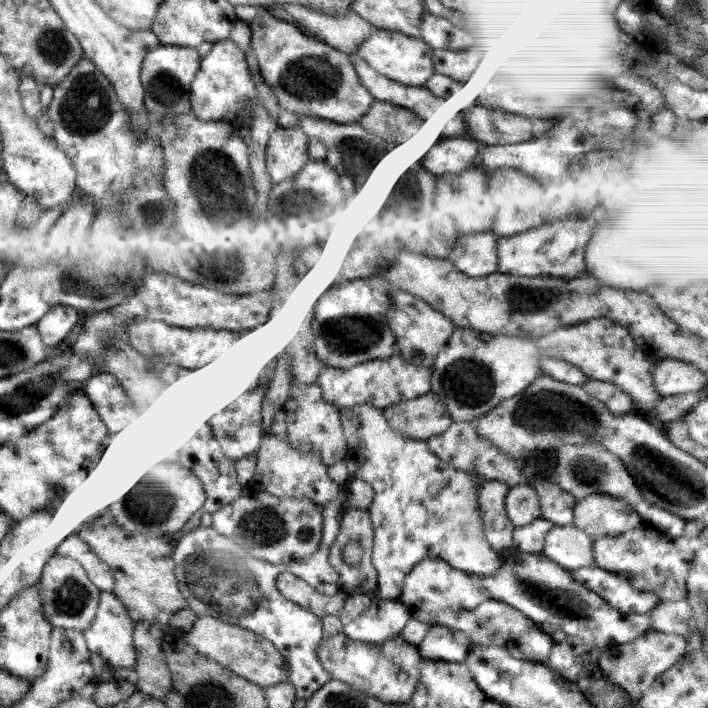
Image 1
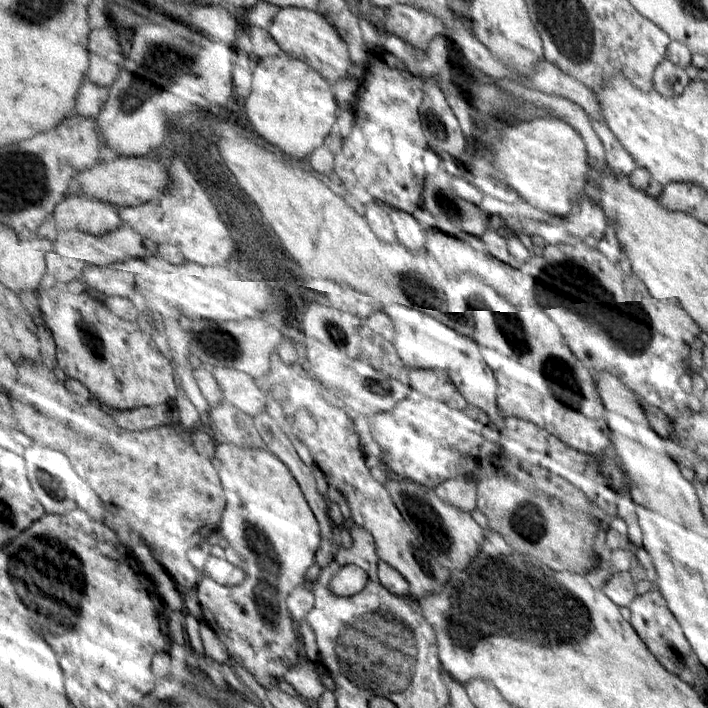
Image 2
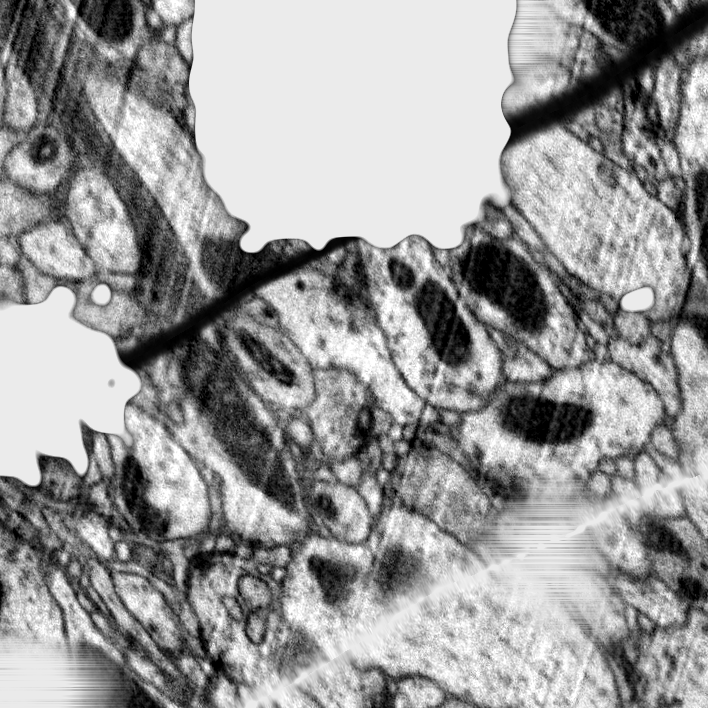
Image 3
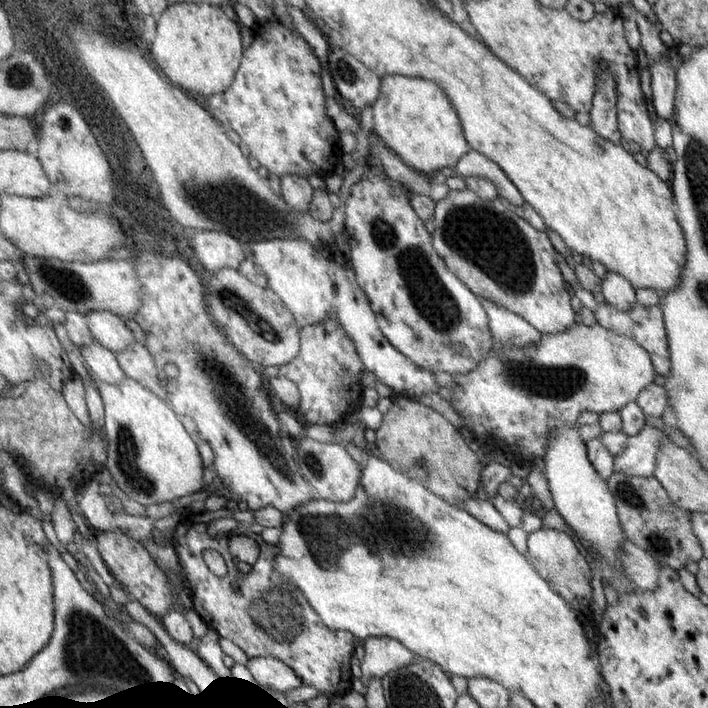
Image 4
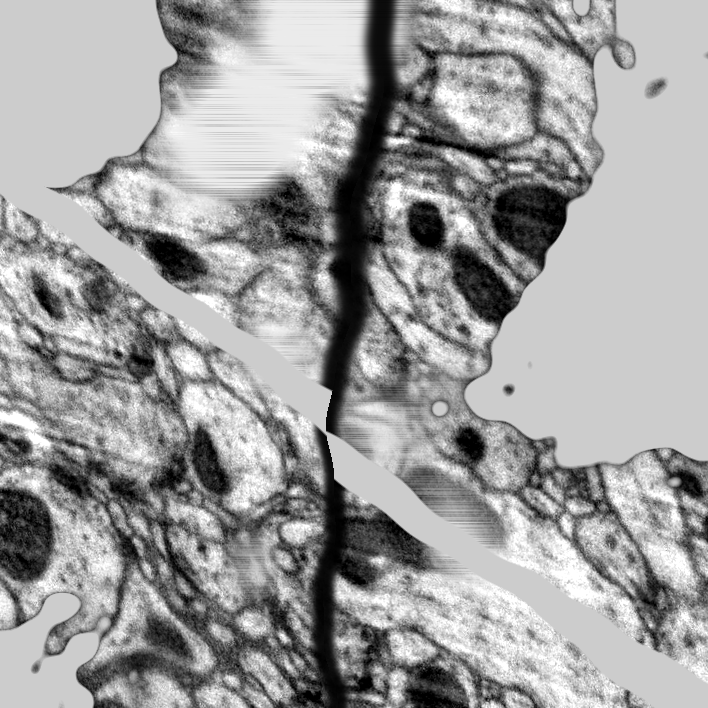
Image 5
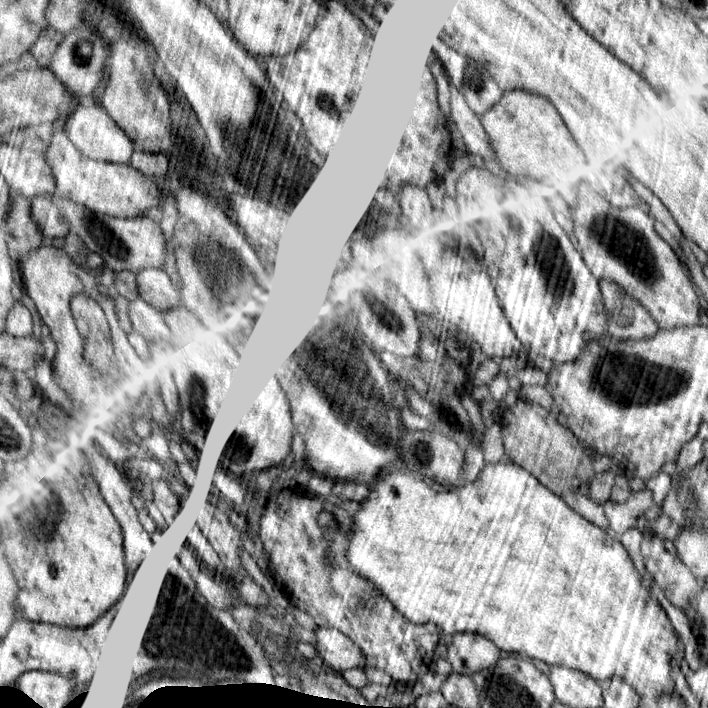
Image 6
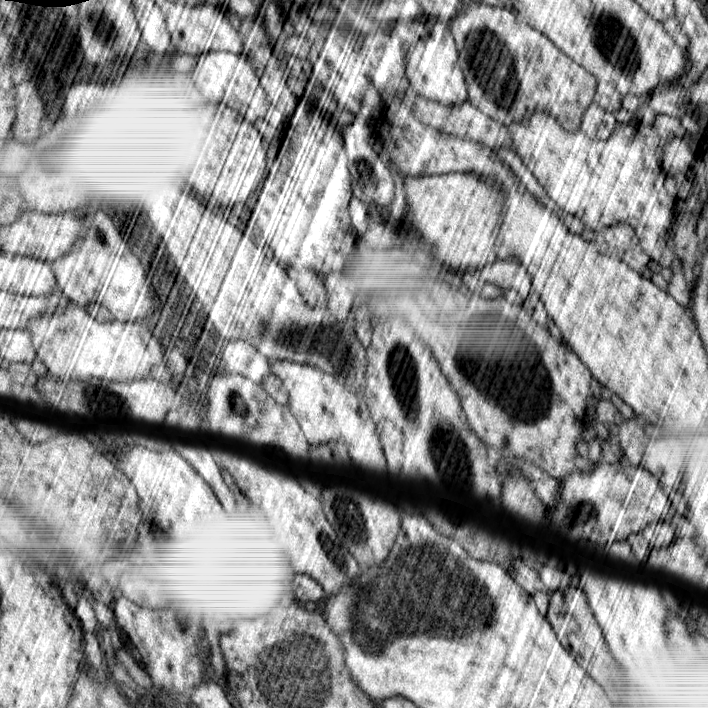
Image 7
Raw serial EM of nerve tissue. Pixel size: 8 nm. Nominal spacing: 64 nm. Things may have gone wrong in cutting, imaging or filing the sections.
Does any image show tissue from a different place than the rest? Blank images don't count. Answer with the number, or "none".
1

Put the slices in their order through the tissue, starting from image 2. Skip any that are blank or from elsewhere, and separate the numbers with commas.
2, 7, 5, 4, 3, 6

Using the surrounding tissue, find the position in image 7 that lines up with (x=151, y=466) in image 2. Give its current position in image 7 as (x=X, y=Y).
(x=69, y=478)

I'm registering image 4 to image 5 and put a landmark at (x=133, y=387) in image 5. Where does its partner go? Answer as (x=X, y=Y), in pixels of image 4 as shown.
(x=60, y=398)

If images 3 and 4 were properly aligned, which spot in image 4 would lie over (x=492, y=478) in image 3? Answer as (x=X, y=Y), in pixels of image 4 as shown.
(x=475, y=432)

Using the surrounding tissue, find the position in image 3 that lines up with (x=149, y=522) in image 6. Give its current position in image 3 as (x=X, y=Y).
(x=84, y=599)

